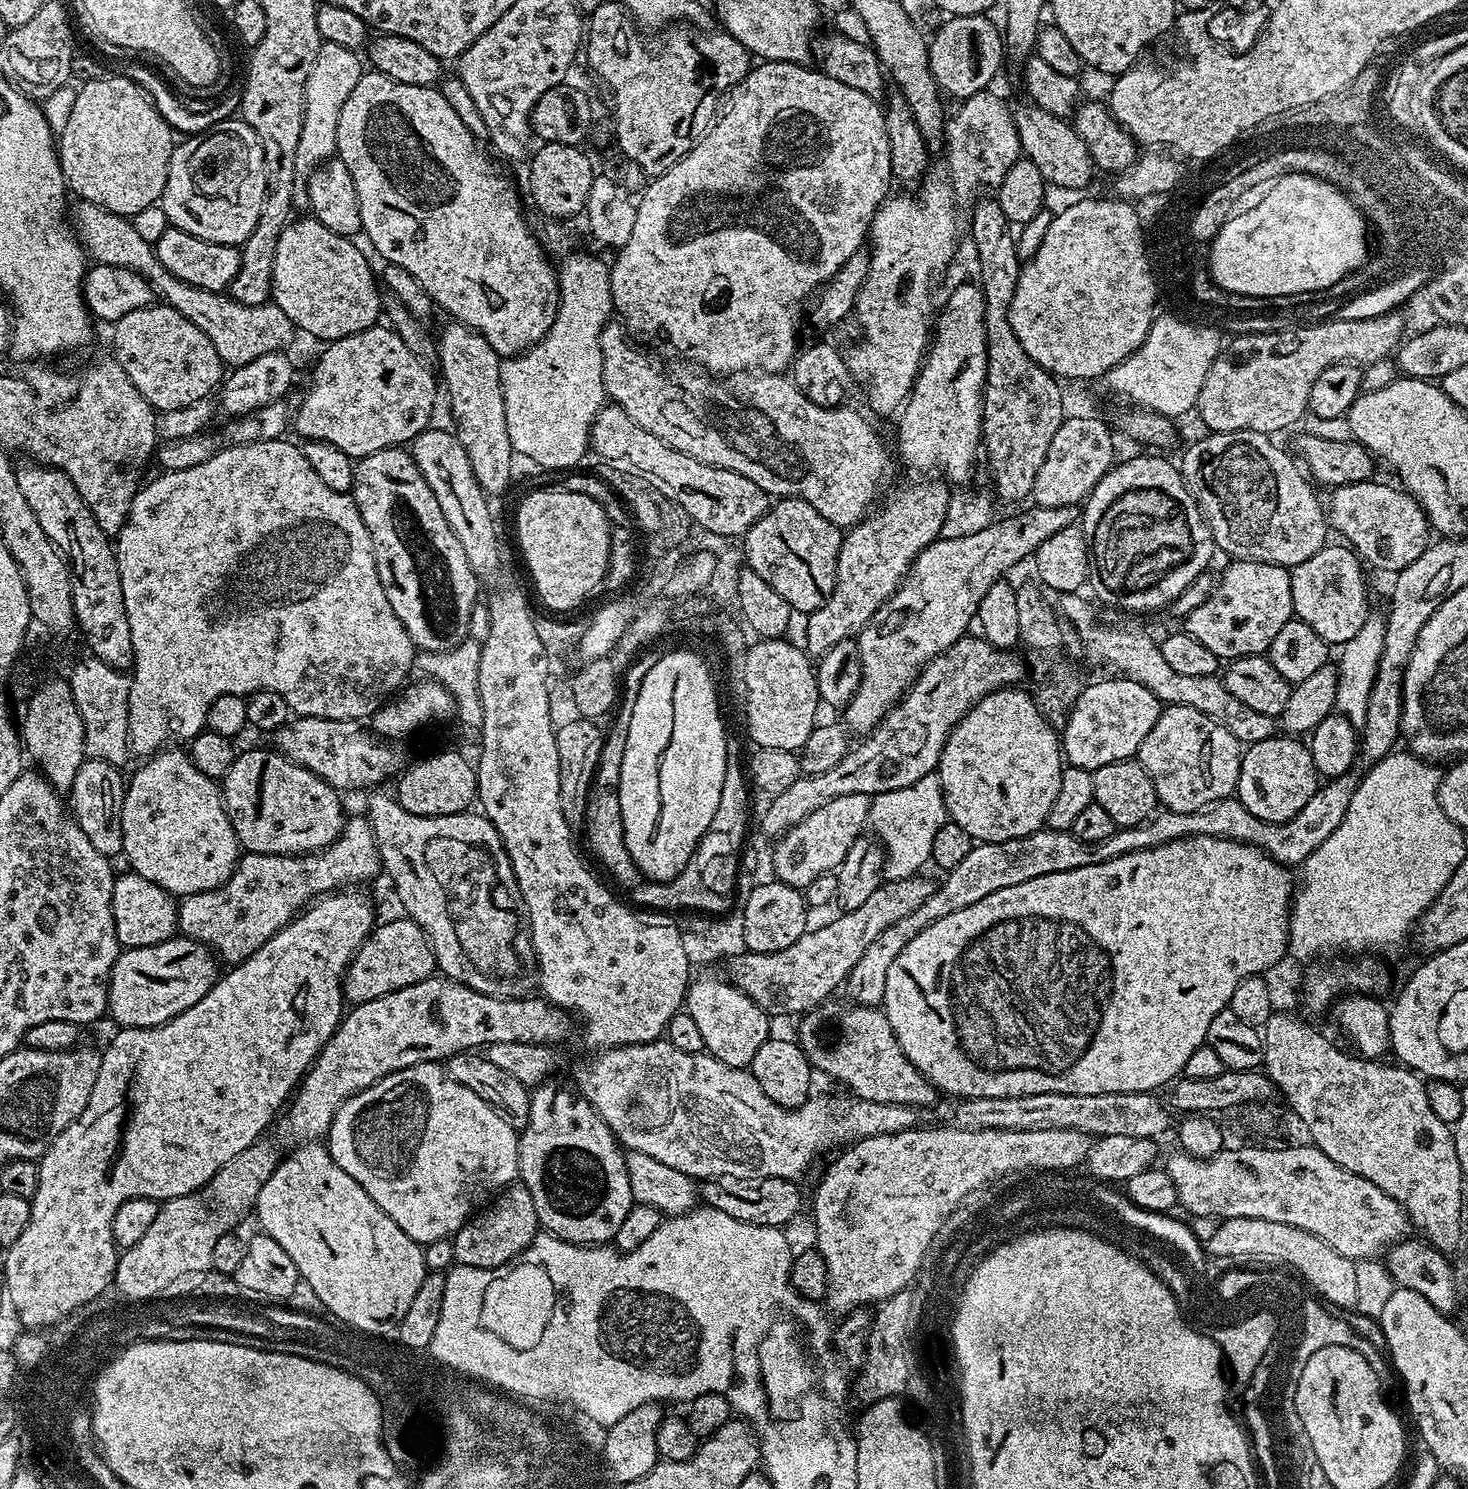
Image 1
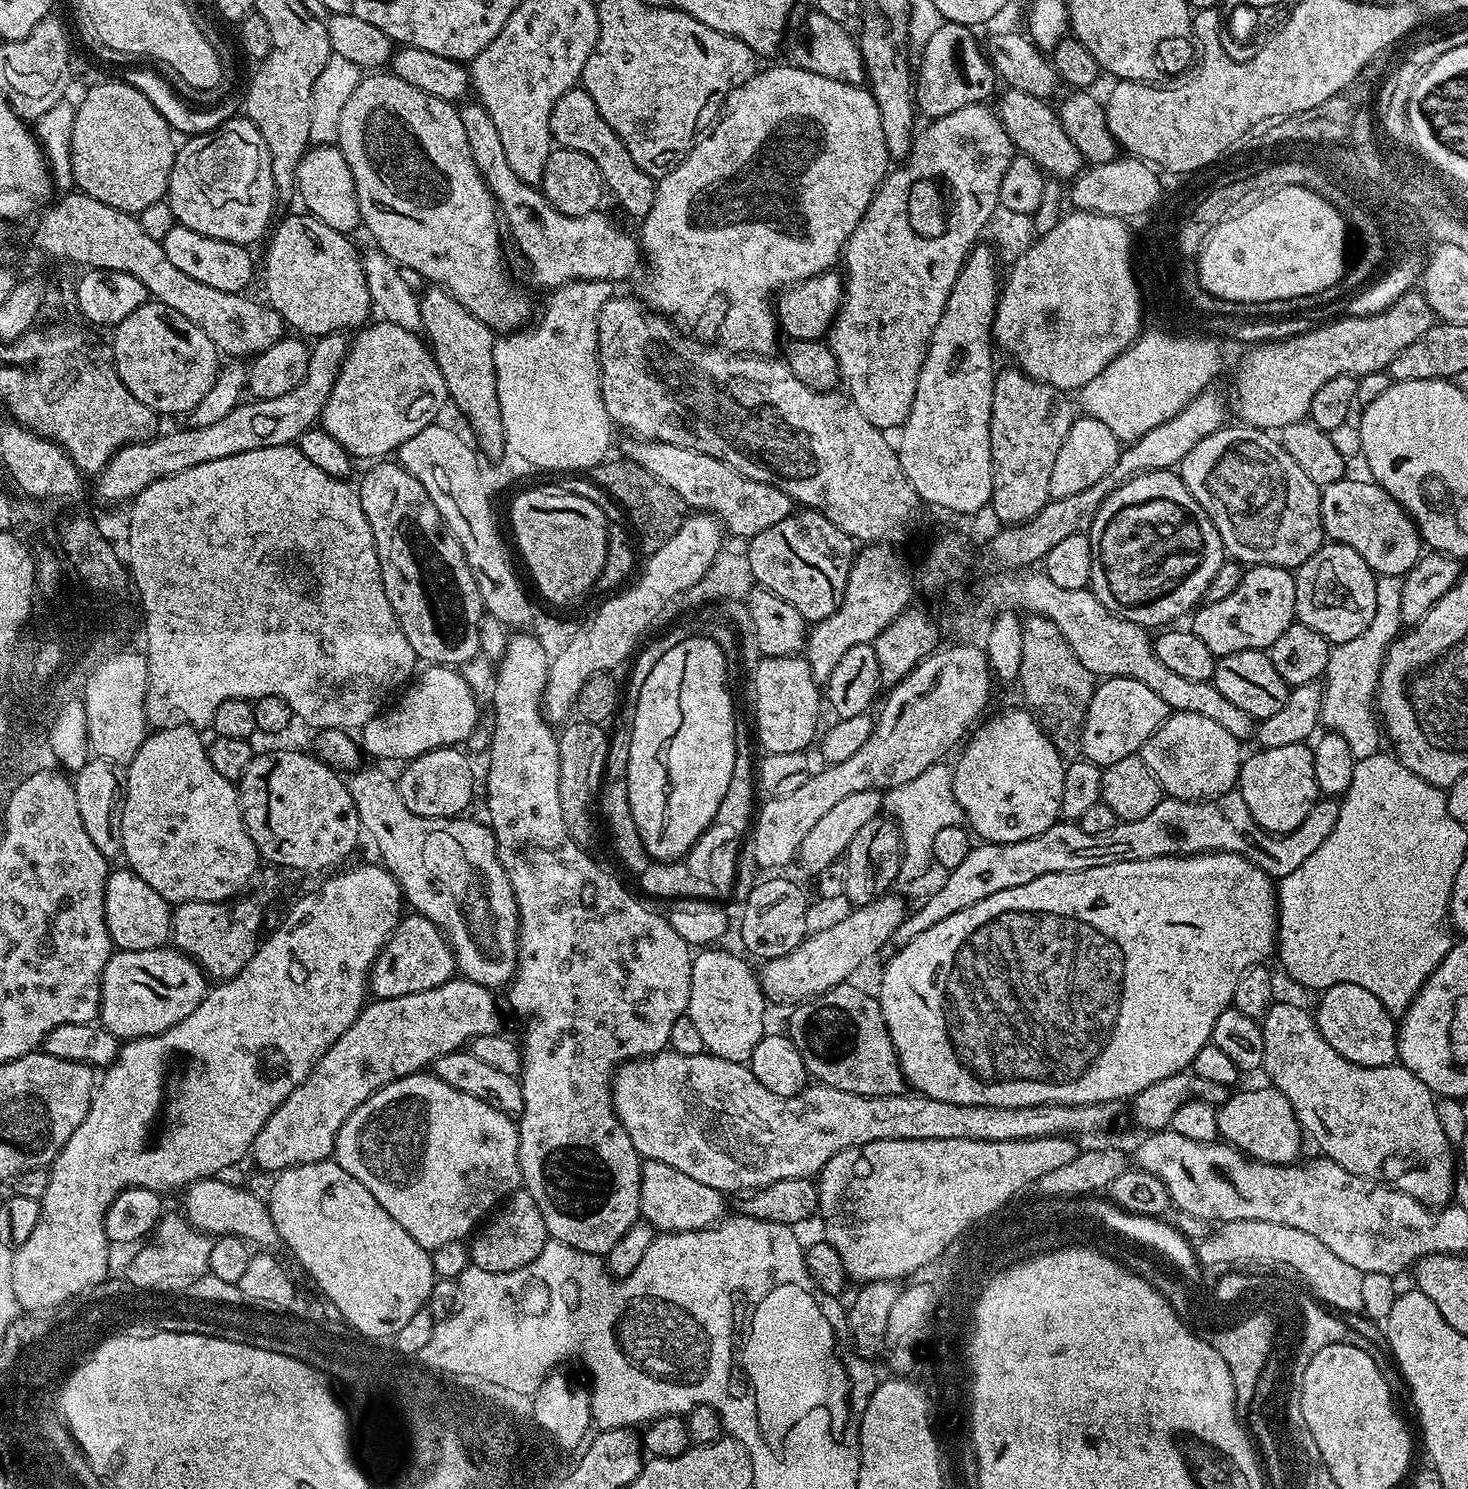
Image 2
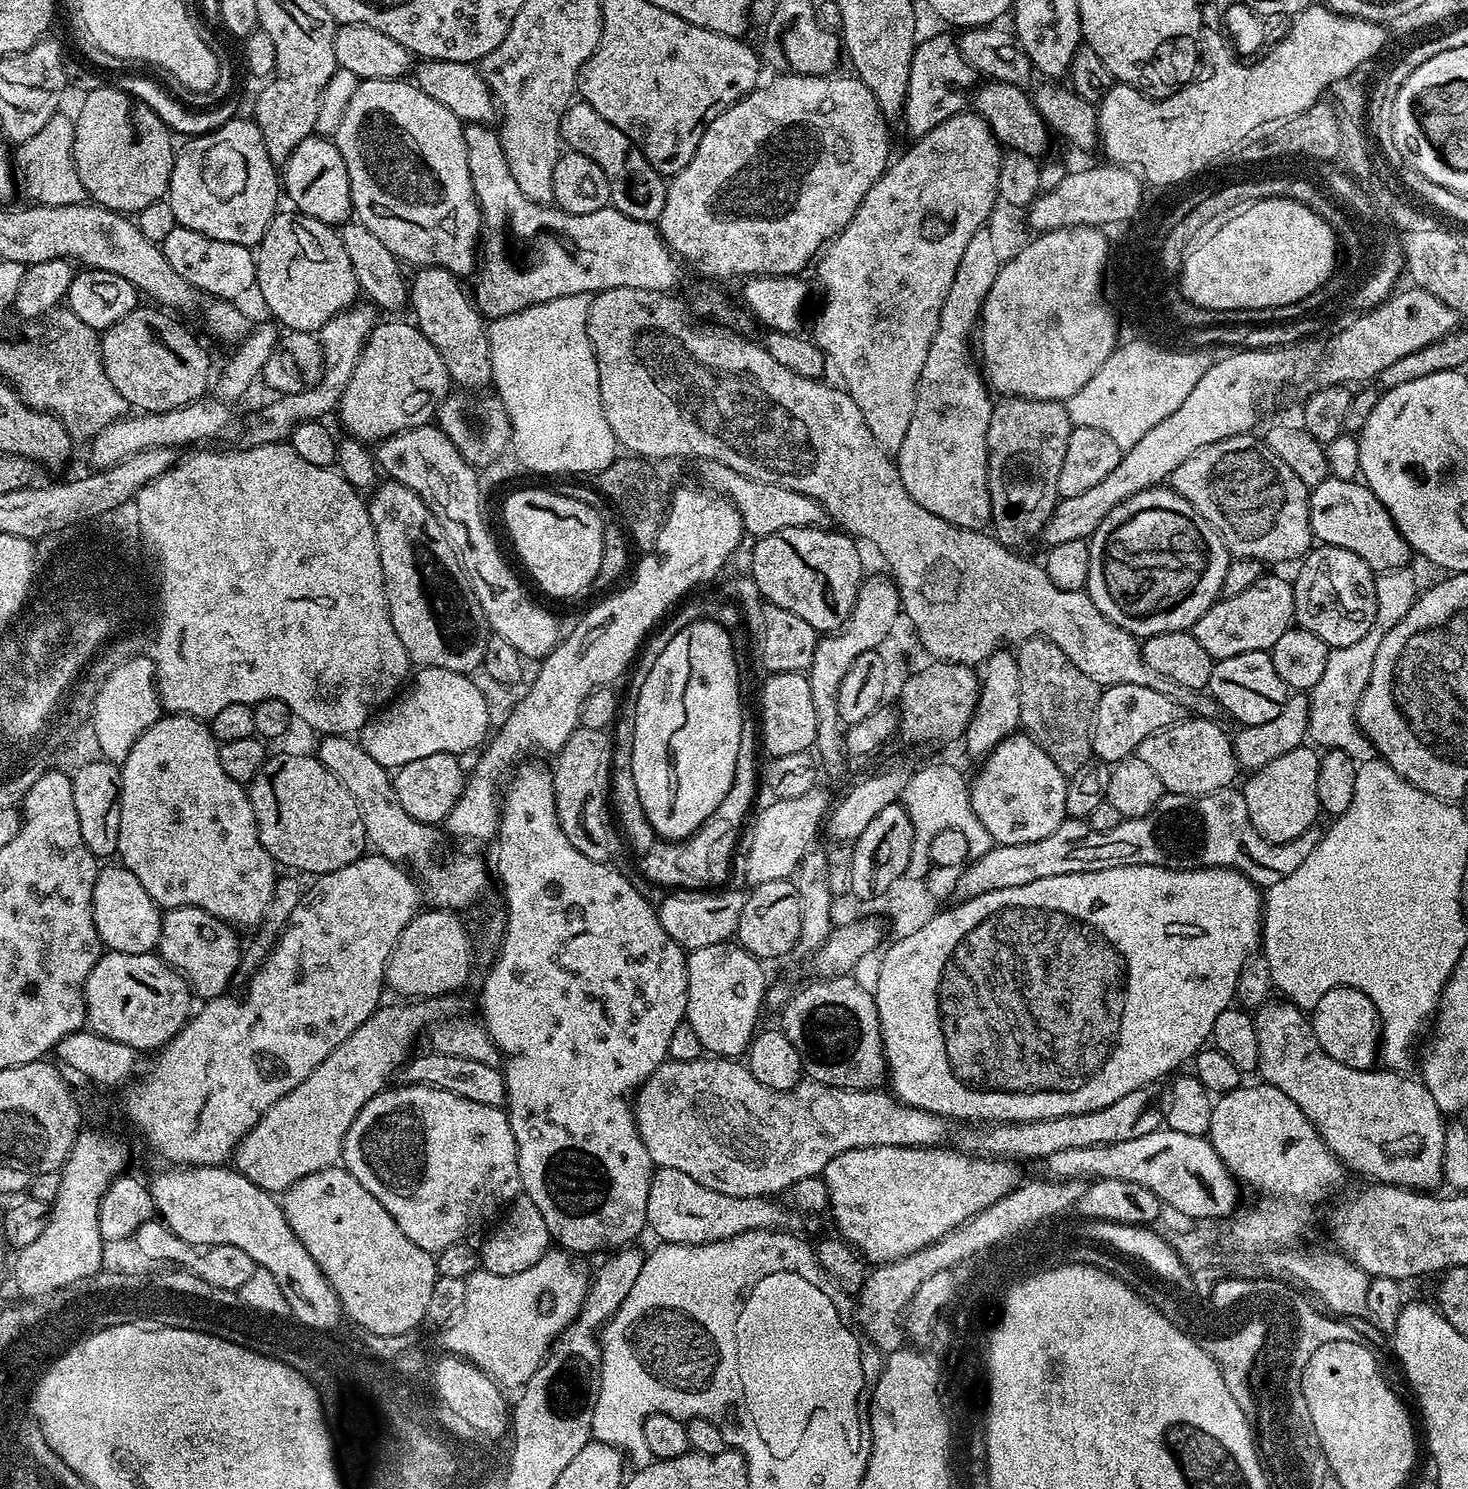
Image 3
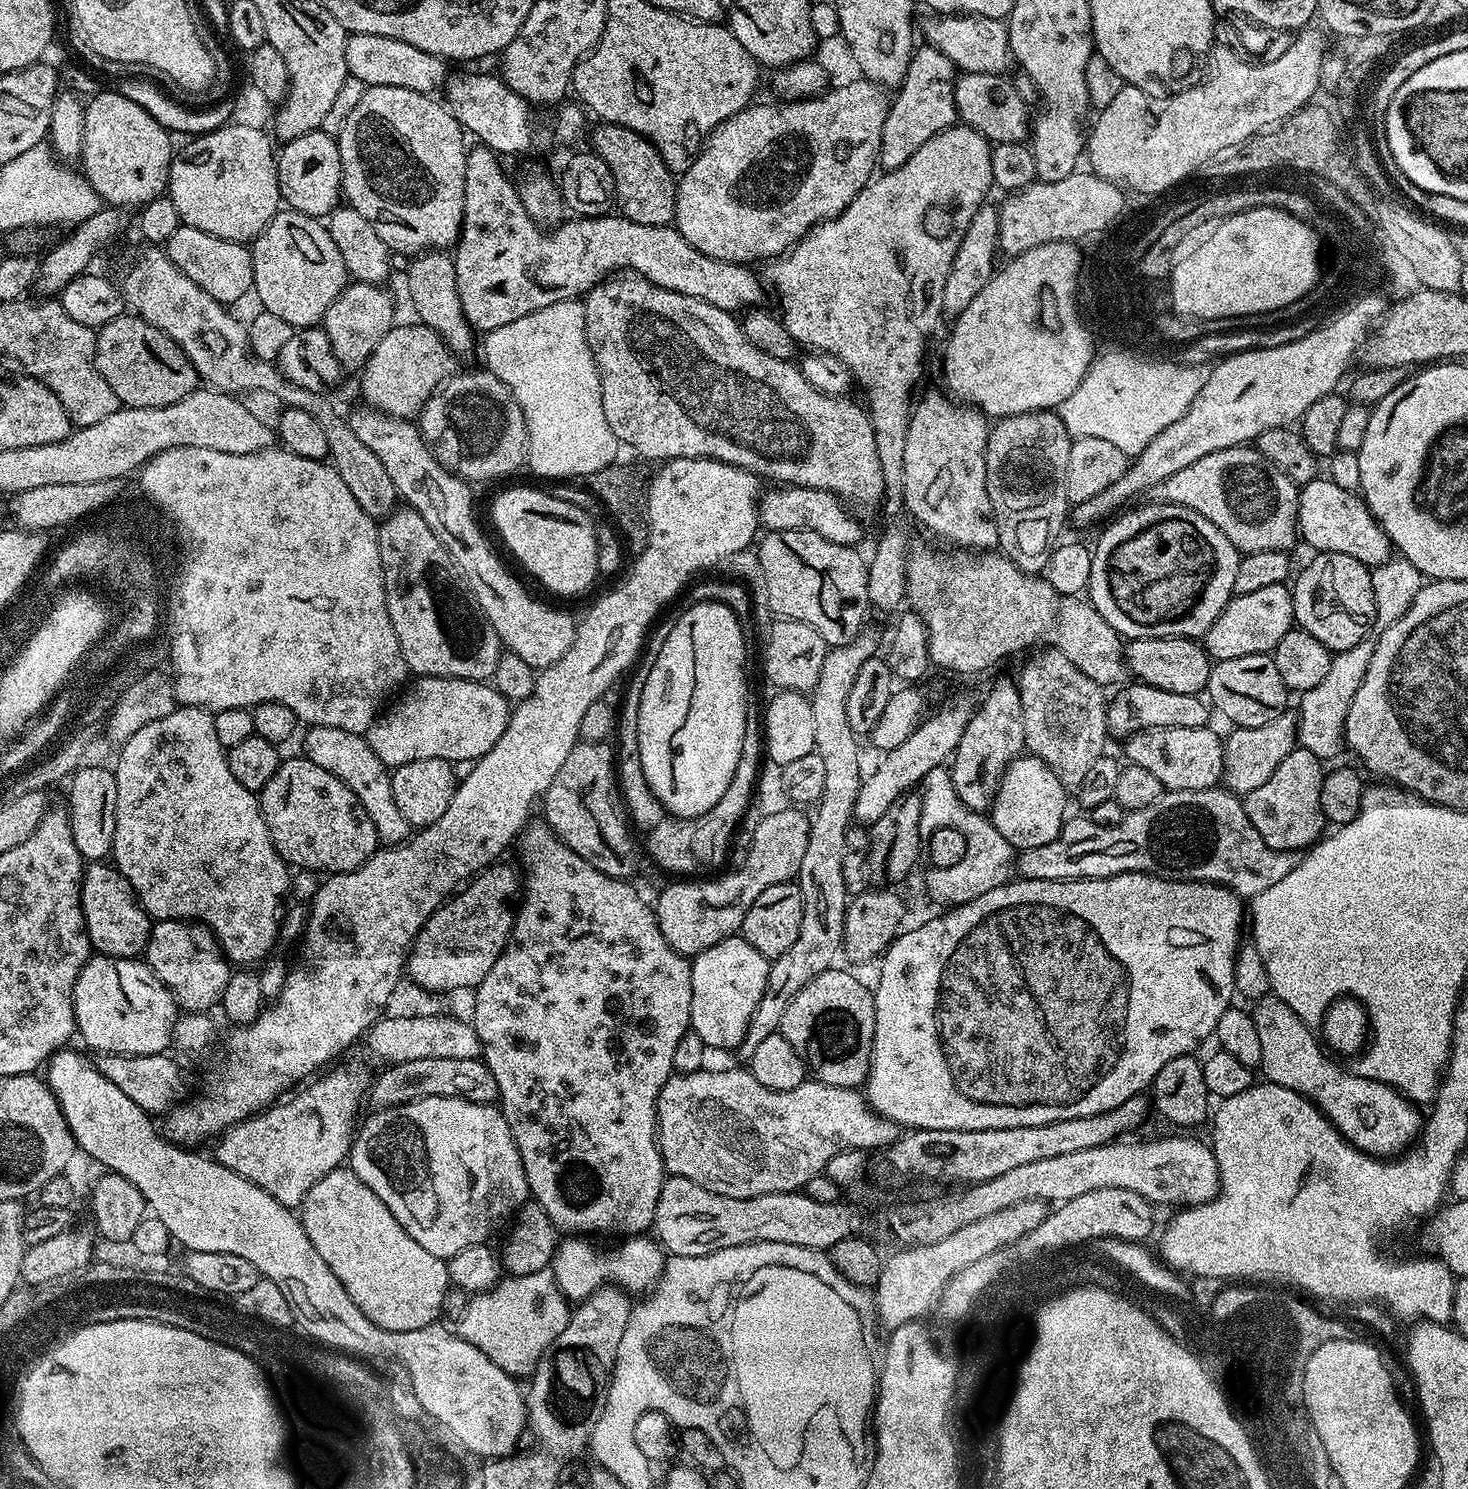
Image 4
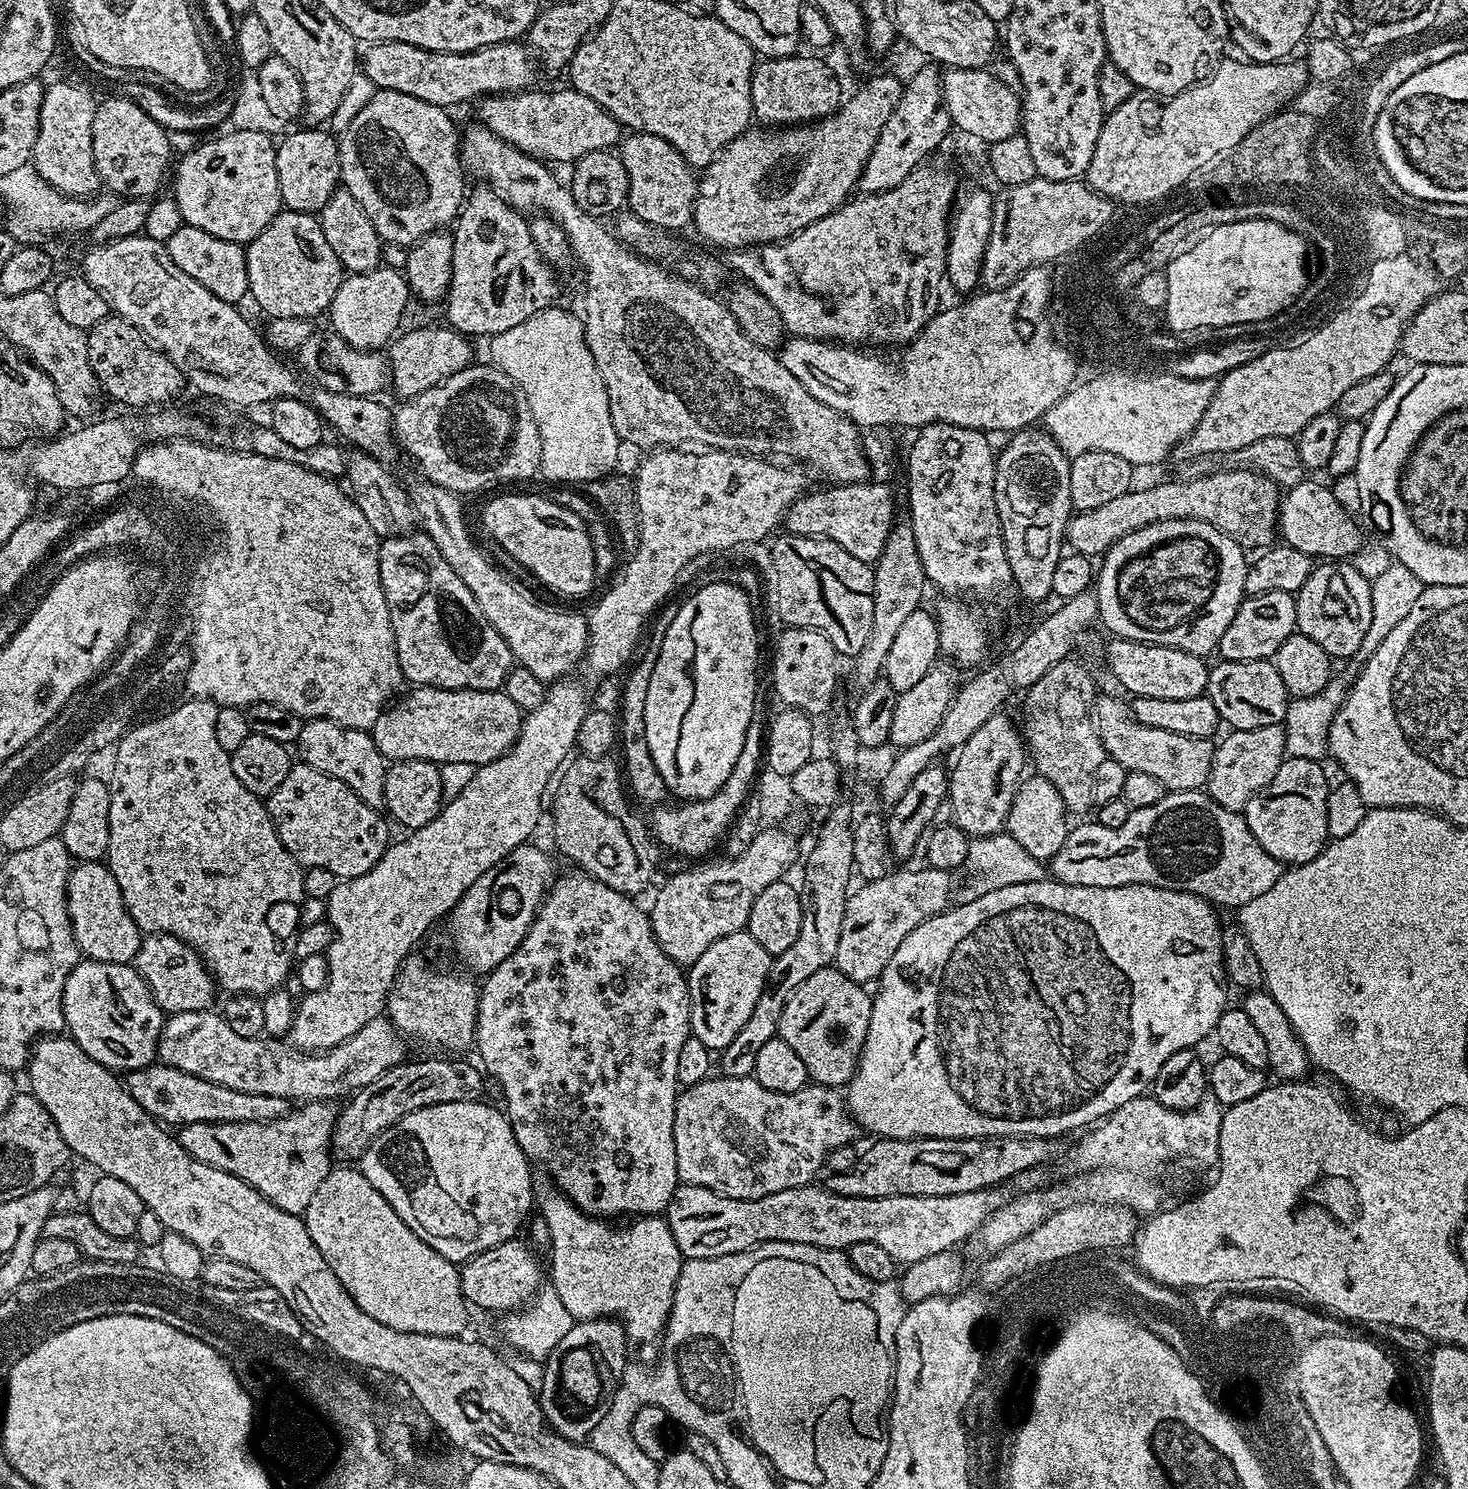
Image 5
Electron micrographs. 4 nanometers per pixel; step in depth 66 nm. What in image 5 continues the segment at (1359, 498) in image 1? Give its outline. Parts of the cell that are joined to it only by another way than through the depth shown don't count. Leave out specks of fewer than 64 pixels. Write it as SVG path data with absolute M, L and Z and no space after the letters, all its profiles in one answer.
M1306 478L1298 486L1287 489L1280 501L1280 519L1278 521L1278 536L1283 543L1294 550L1302 550L1302 554L1313 558L1352 558L1361 551L1360 528L1349 509L1343 508L1334 498L1331 487L1327 483L1319 484L1312 478Z

